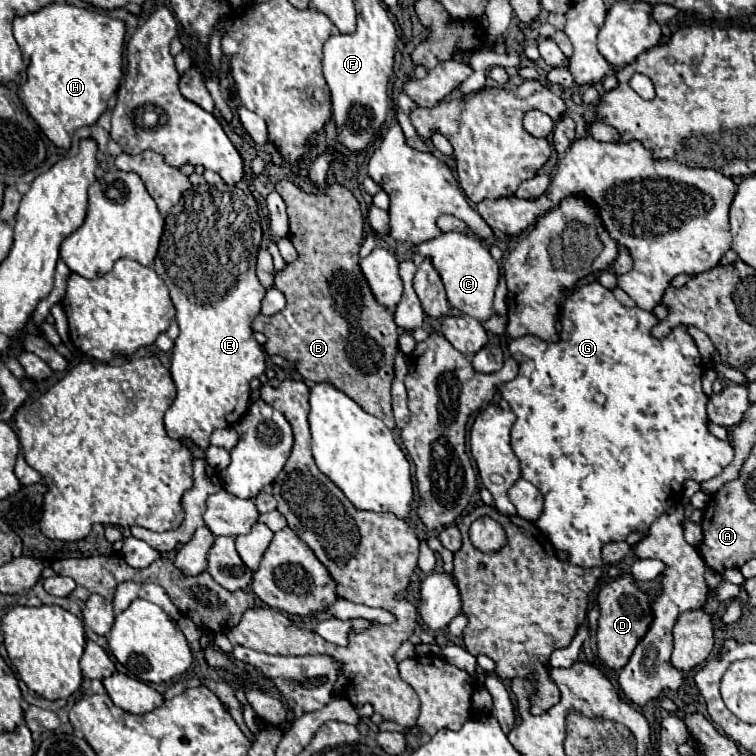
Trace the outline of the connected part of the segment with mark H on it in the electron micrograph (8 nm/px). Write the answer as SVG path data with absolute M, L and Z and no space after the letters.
M49 4L39 12L17 16L13 32L29 66L21 100L45 136L55 146L69 150L73 132L81 126L93 126L119 88L125 24L100 10Z

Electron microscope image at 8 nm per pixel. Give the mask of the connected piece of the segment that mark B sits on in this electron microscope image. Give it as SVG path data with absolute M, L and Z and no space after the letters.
M279 180L275 190L287 204L289 214L289 236L293 246L299 252L299 258L287 264L277 276L275 286L285 294L287 306L273 314L255 316L253 330L259 330L267 336L265 352L269 356L279 354L285 360L295 364L295 372L301 374L303 380L309 382L329 382L349 398L355 398L363 410L375 414L385 422L389 430L395 428L393 408L391 408L391 380L393 380L393 360L399 352L397 346L397 324L393 322L393 314L381 306L359 268L359 248L363 242L363 216L359 210L357 198L345 186L333 182L325 188L325 192L305 192L291 180Z

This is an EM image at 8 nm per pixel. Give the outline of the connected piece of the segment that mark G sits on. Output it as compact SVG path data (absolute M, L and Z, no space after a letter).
M599 282L581 286L573 290L565 304L561 314L561 340L559 342L545 342L537 336L521 336L509 342L509 354L519 364L519 374L515 380L501 386L501 396L509 402L511 410L515 412L517 420L511 428L511 446L515 456L521 462L521 476L535 484L545 498L545 510L543 516L537 520L539 530L551 540L551 544L557 550L569 552L569 562L589 568L589 566L601 566L601 548L609 542L625 540L631 532L647 534L651 522L659 518L667 508L679 504L683 482L687 478L693 478L695 482L705 482L713 476L717 476L733 458L733 446L729 440L719 440L709 432L709 418L707 418L707 402L709 396L701 388L701 376L703 376L703 360L697 350L695 340L687 332L687 326L675 326L665 338L655 338L651 330L659 324L659 320L653 316L653 312L641 310L637 306L627 308L623 306L609 288L603 288Z

